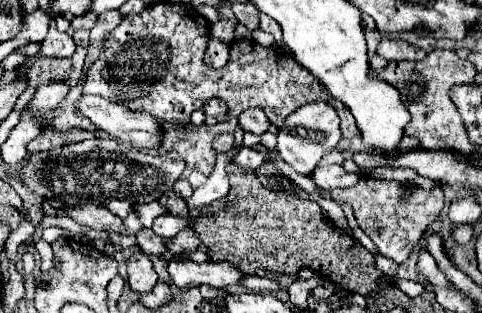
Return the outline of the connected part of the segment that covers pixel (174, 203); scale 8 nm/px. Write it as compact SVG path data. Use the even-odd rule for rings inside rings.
M160 198L160 202L162 204L166 204L168 208L170 208L170 214L174 214L174 216L188 216L188 210L186 210L186 206L184 206L184 200L182 198L170 198L170 200L166 200L166 198Z

